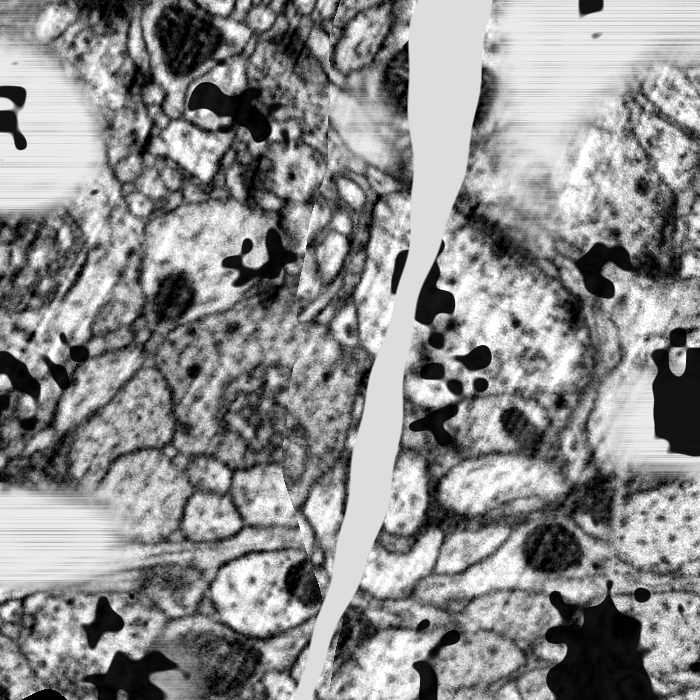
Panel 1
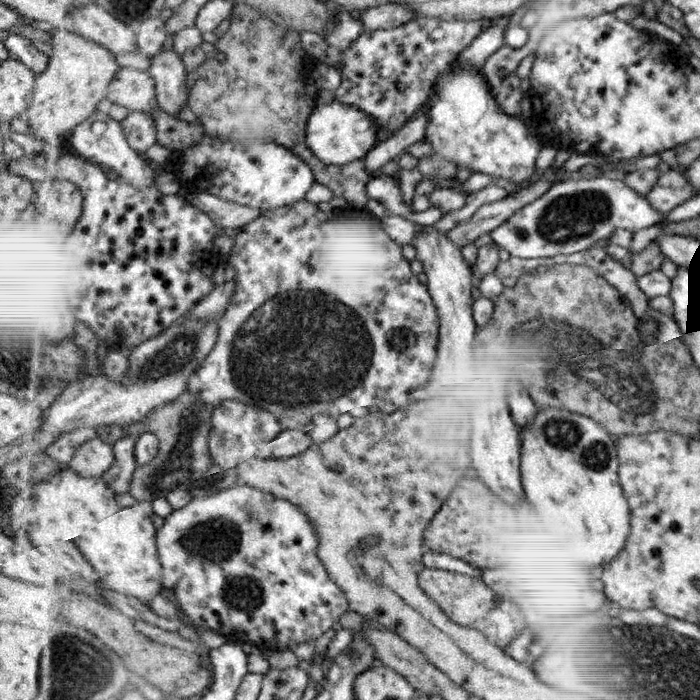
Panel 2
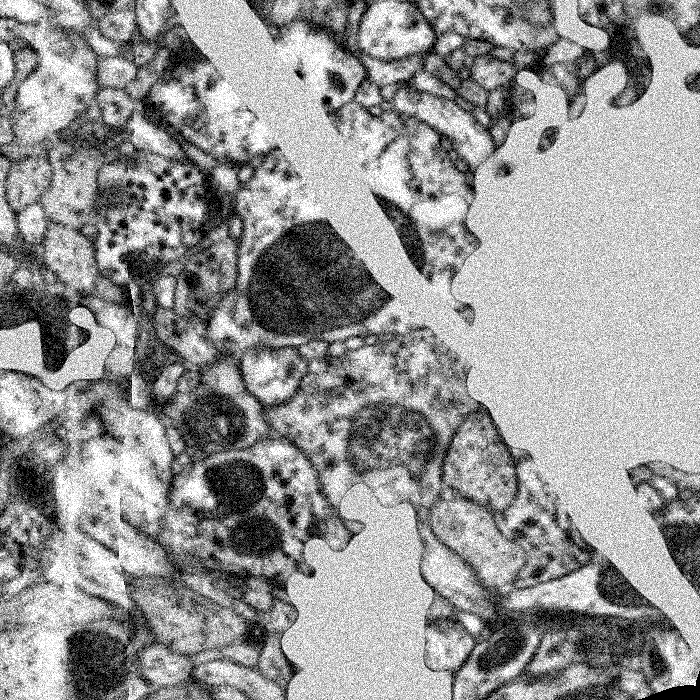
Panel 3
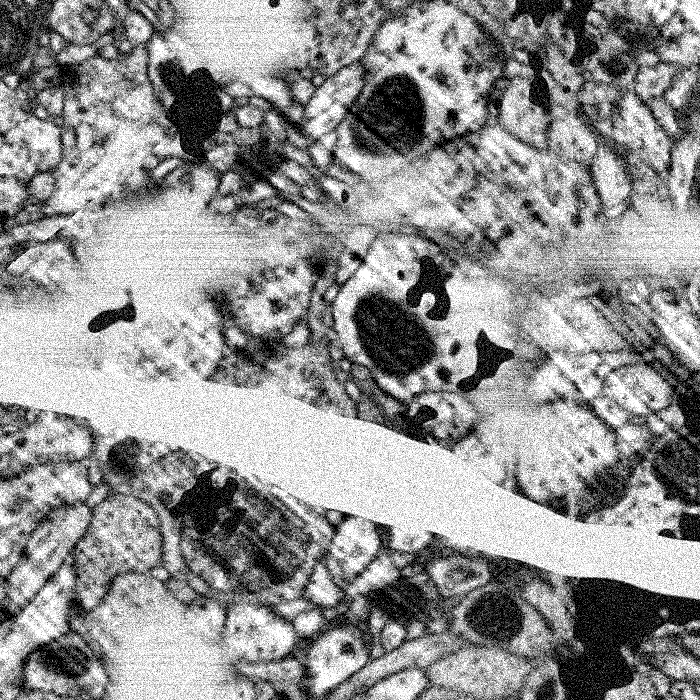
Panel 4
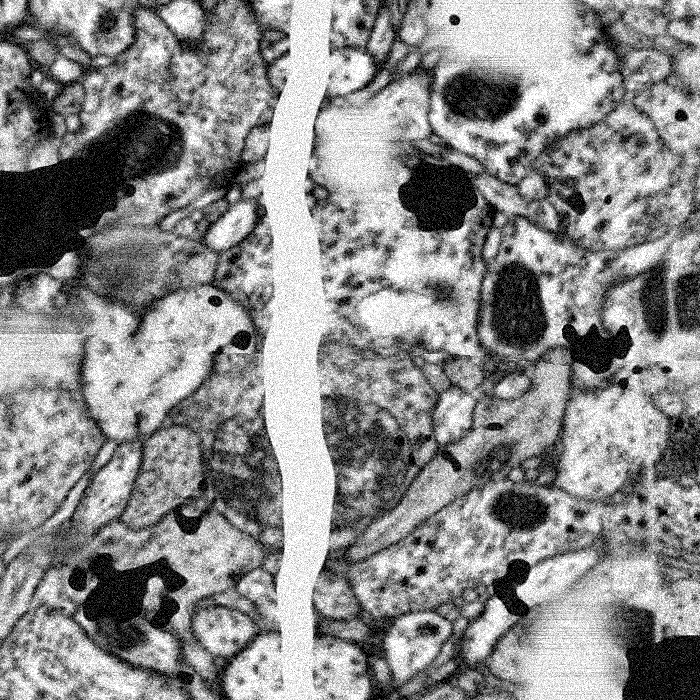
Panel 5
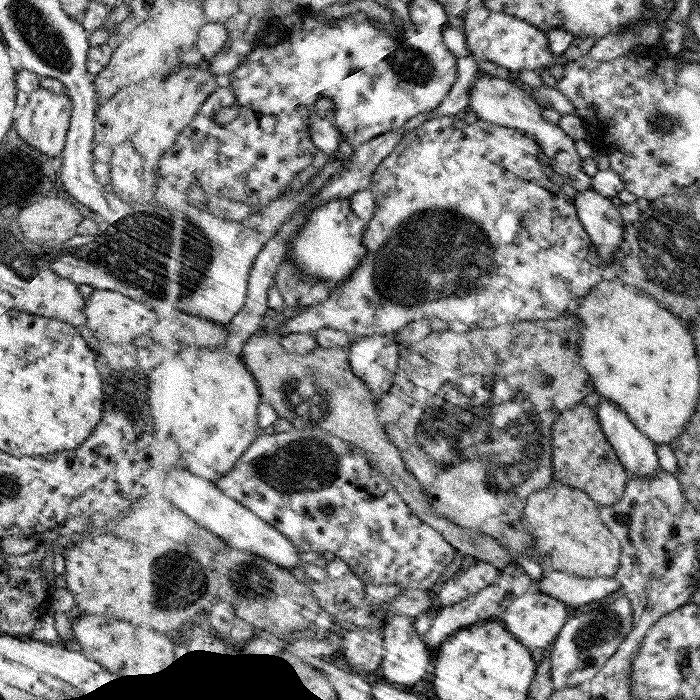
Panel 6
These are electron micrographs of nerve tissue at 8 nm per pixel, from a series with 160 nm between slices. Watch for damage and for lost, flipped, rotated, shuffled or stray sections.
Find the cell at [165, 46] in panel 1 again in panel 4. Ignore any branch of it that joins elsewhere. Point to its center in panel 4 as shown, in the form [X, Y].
[175, 74]

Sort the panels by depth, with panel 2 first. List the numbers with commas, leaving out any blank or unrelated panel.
2, 3, 6, 5, 4, 1

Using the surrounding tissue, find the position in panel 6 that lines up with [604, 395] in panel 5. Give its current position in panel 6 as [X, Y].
[205, 349]

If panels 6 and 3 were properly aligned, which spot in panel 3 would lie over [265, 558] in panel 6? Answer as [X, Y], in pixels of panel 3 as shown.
[190, 588]

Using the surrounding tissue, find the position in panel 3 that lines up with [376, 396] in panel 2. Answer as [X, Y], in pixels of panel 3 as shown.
[410, 317]

